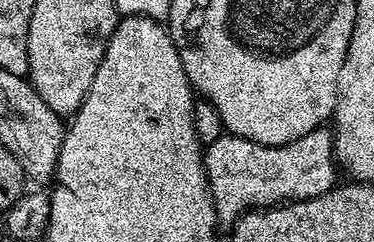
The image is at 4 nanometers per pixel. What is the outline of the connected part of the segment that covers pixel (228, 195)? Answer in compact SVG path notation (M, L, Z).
M321 128L306 132L306 136L298 136L298 140L290 144L267 146L225 132L218 140L207 143L204 150L204 171L208 174L208 190L212 194L217 223L233 224L247 210L278 206L286 202L301 202L307 198L322 196L337 185L338 163L334 149L334 134L331 129Z

